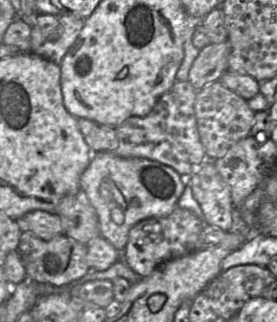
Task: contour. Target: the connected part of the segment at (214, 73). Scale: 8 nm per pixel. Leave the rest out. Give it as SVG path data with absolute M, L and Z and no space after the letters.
M228 41L210 43L200 49L188 76L188 81L196 90L218 81L228 70L228 58L231 47Z

